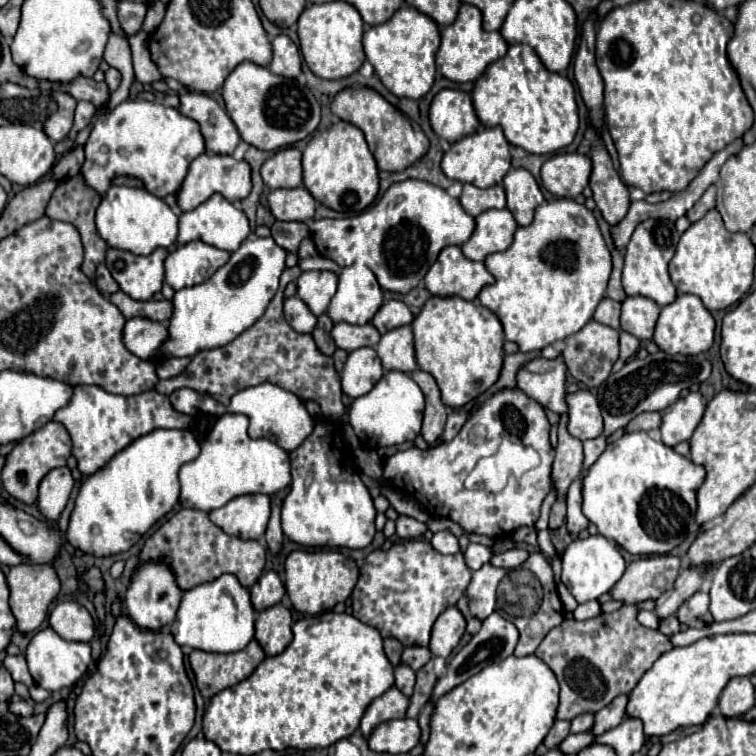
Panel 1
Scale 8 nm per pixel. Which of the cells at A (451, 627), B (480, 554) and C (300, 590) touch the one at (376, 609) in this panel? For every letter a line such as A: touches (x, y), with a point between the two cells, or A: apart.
A: touches (436, 619)
B: touches (465, 562)
C: touches (356, 582)

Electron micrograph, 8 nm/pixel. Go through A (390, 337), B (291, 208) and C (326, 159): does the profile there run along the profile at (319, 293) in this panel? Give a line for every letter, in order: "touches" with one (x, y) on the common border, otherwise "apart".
A: apart
B: apart
C: apart

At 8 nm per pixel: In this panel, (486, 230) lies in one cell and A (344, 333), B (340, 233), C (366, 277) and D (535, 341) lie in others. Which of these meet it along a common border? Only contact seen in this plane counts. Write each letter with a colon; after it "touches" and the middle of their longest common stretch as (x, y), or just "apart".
A: apart
B: touches (471, 234)
C: apart
D: touches (504, 249)

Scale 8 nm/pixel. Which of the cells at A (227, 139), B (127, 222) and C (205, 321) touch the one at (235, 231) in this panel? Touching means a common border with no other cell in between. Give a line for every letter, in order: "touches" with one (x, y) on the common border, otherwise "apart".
A: apart
B: touches (178, 229)
C: touches (241, 243)

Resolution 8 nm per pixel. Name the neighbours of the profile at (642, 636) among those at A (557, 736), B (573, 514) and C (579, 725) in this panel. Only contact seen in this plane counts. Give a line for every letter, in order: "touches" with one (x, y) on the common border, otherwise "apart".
A: touches (563, 719)
B: apart
C: touches (583, 713)

